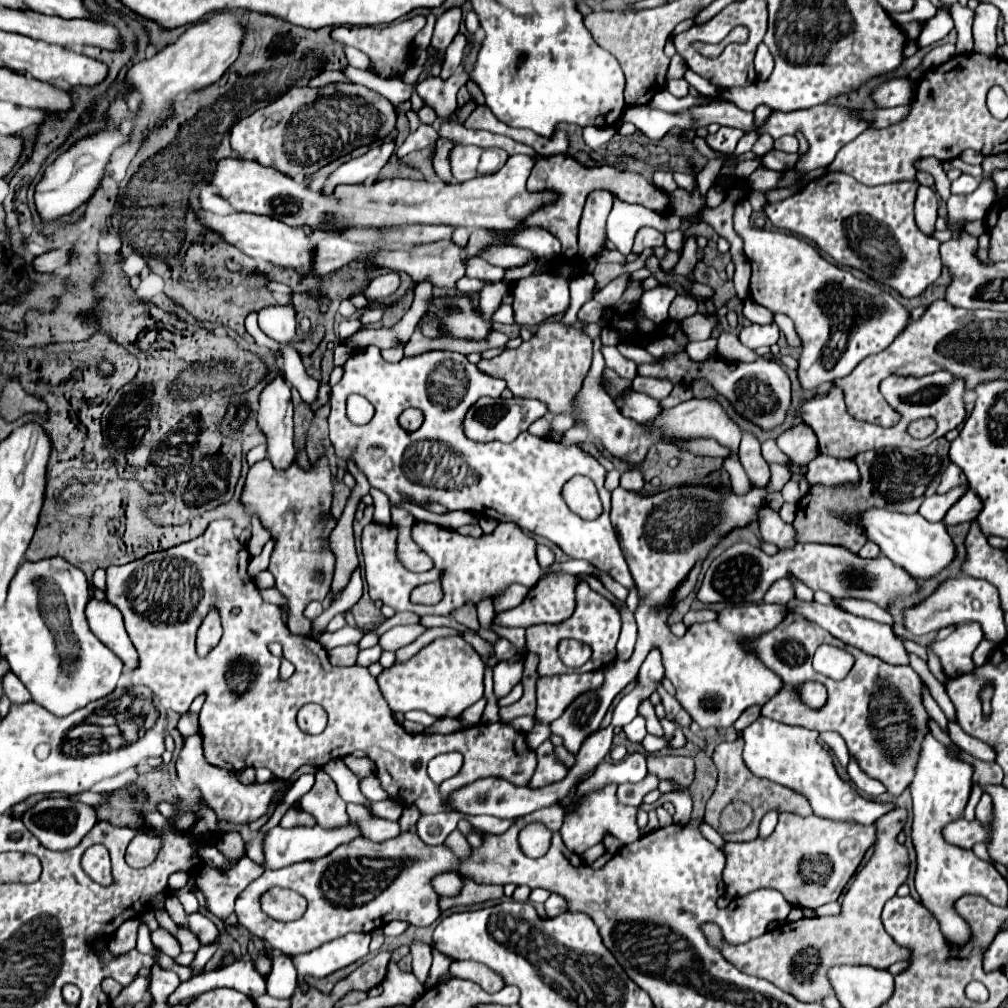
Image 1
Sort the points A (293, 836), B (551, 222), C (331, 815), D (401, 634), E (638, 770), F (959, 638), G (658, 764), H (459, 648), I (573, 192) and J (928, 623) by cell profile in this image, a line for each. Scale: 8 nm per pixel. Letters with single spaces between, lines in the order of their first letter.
A
B I
C
D
E
F
G
H
J

